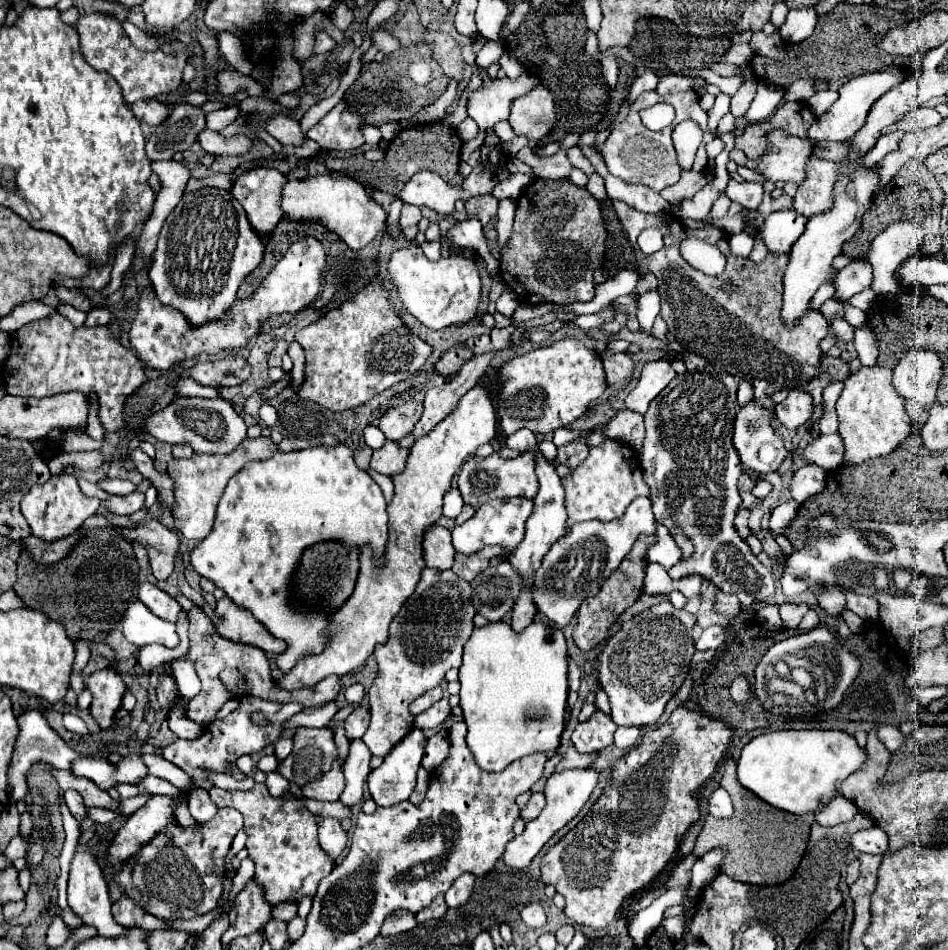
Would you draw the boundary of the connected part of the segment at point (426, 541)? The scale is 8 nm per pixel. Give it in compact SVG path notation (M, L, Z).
M437 523L433 527L427 527L423 535L423 555L427 567L451 569L455 555L455 547L451 543L451 531Z

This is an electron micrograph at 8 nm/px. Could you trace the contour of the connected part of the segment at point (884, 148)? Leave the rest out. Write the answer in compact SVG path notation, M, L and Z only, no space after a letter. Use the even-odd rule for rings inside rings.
M900 130L881 135L879 141L877 141L877 145L873 147L873 151L869 151L869 155L867 155L867 159L865 159L865 161L869 161L867 165L875 165L875 163L879 163L885 155L895 151L895 149L899 147L899 141L901 141L903 136L904 132Z

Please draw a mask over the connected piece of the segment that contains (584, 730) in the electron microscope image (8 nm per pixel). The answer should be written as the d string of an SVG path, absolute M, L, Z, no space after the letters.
M597 709L585 723L579 723L571 735L573 745L581 753L595 753L603 747L613 745L613 733L617 731L617 725L609 715L605 715L601 709Z

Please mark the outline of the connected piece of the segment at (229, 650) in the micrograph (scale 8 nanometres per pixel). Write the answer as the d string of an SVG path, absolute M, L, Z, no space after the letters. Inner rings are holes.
M193 605L191 609L191 649L189 649L189 659L195 663L195 671L197 677L201 681L201 691L189 699L187 703L187 711L185 715L197 723L201 723L203 727L207 727L217 711L221 711L221 707L233 697L233 691L227 689L227 685L221 681L219 673L223 669L237 669L243 675L243 683L241 687L255 697L261 697L265 701L275 701L275 703L299 703L303 707L313 707L313 705L321 705L327 701L333 701L341 689L339 677L327 677L321 683L317 683L317 687L301 687L301 691L281 691L281 687L273 687L273 683L277 679L271 677L271 663L265 655L265 651L261 651L259 647L249 647L245 643L233 643L221 635L217 635L215 623L205 615L205 611L199 605Z

